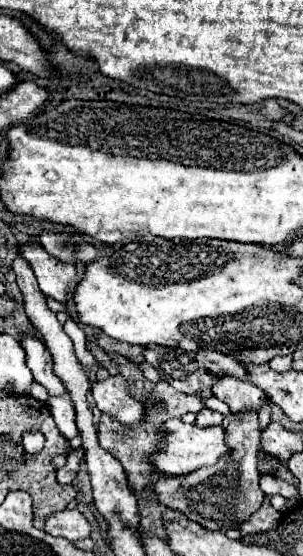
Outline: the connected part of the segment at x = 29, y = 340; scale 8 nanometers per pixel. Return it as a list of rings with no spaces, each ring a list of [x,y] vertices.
[[[23,336],[21,346],[27,352],[27,366],[31,368],[35,382],[45,386],[49,396],[67,396],[67,388],[63,386],[61,378],[53,372],[53,360],[45,344],[33,336]]]

